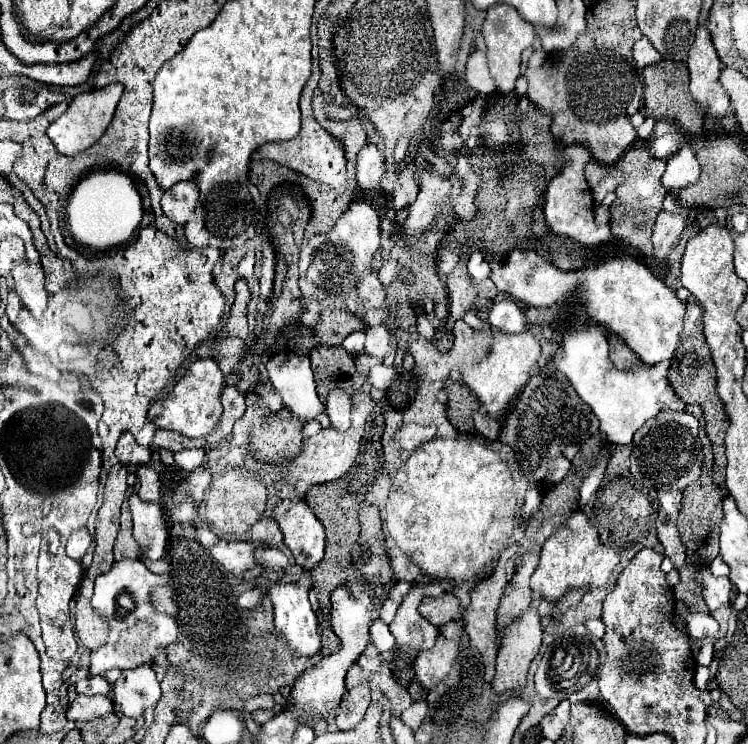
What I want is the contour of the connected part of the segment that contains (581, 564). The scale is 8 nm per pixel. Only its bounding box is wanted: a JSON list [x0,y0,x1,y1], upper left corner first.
[531,510,619,602]

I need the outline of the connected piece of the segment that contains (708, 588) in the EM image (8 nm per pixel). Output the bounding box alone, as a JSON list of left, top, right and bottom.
[697,570,731,612]

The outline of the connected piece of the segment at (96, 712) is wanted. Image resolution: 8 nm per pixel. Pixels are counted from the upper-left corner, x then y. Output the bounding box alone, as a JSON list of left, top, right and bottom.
[67,694,113,722]

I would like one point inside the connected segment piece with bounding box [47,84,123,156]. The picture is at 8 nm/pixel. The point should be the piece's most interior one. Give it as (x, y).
(89, 114)

